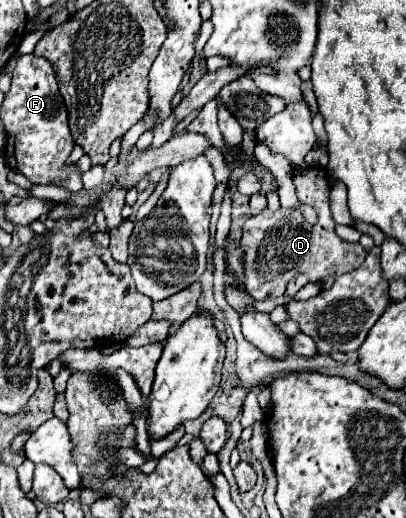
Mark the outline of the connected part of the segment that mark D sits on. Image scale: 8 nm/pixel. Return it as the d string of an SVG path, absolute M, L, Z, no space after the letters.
M308 167L302 173L294 175L296 195L302 205L310 205L318 213L318 221L312 225L304 219L298 207L286 209L280 207L276 211L264 209L262 213L248 217L244 223L242 245L246 251L246 283L244 289L254 299L276 299L284 295L286 285L290 279L298 275L306 275L314 283L322 283L326 277L346 275L358 269L364 259L366 251L360 243L348 243L340 239L334 231L336 223L330 215L330 181L328 171L322 167Z

